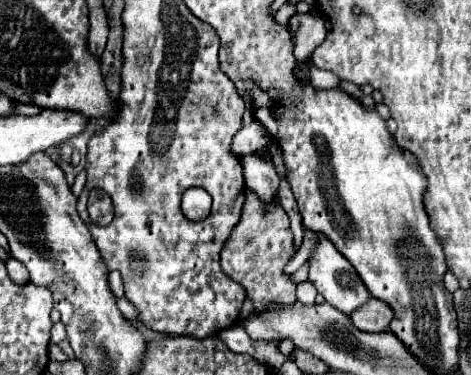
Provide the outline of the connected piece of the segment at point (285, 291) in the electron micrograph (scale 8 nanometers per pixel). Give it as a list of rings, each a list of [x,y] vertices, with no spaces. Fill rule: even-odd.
[[[255,194],[247,196],[241,220],[223,246],[221,268],[229,278],[245,288],[255,312],[265,312],[271,306],[291,306],[297,300],[295,284],[287,274],[283,274],[283,266],[293,254],[293,232],[285,210],[281,206],[265,208]]]

